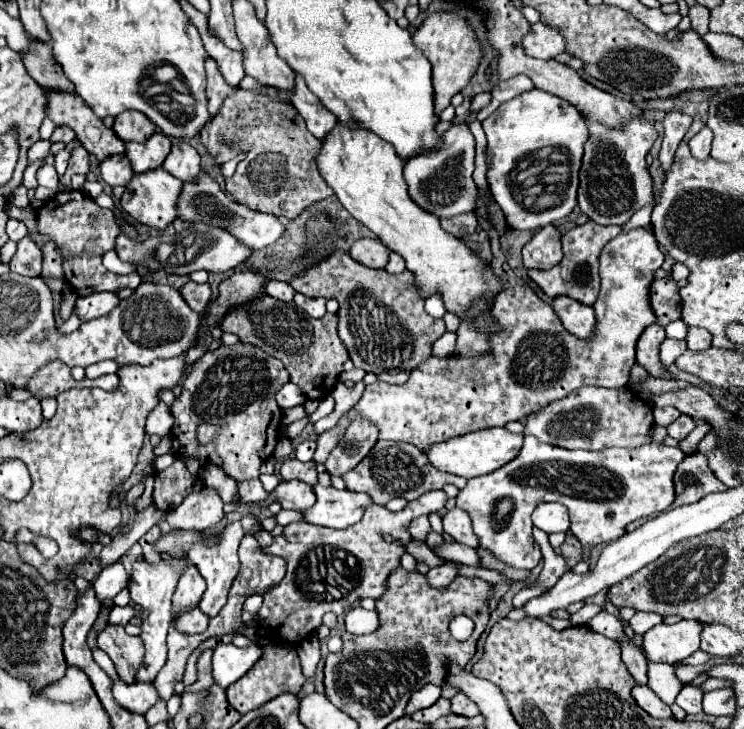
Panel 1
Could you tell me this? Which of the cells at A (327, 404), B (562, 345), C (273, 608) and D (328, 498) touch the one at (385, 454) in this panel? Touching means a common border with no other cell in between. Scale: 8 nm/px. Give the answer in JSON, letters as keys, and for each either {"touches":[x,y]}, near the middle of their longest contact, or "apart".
{"A":"apart","B":{"touches":[405,442]},"C":{"touches":[425,493]},"D":{"touches":[360,492]}}

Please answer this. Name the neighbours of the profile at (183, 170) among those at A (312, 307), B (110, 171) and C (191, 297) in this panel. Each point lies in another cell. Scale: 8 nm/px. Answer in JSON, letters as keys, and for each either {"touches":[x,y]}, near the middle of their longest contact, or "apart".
{"A":"apart","B":"apart","C":"apart"}

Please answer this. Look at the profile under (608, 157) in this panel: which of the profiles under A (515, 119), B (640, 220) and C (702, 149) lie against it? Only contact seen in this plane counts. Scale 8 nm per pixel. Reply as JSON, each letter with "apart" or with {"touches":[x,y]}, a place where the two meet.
{"A":{"touches":[581,160]},"B":{"touches":[637,210]},"C":"apart"}

